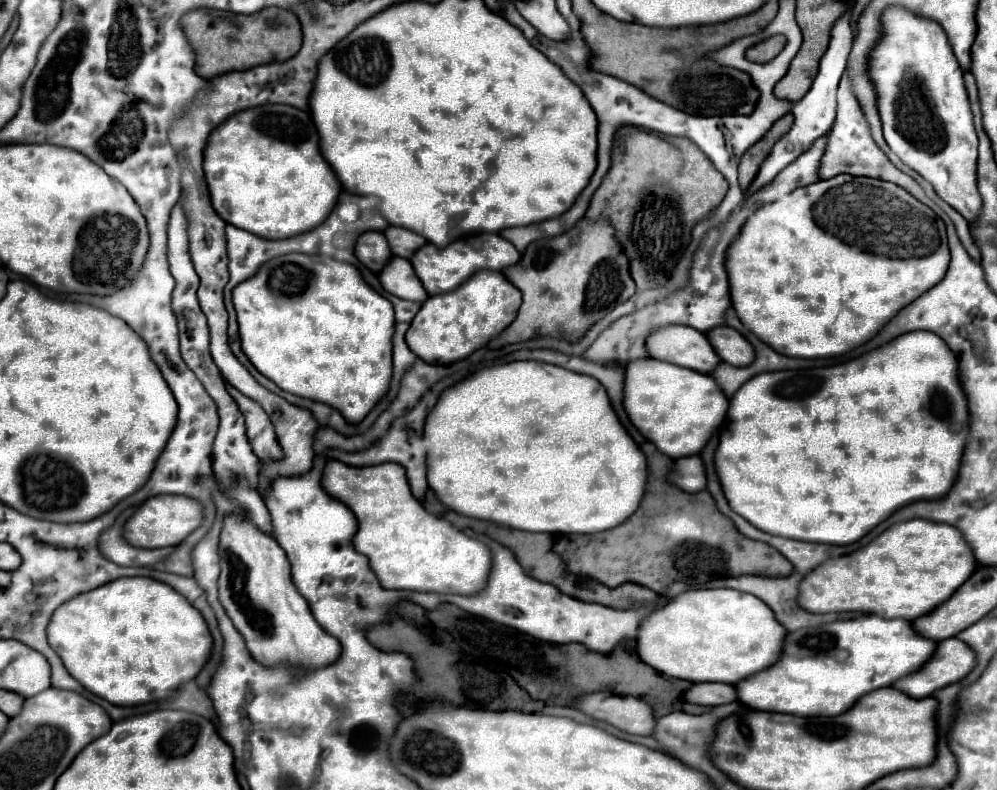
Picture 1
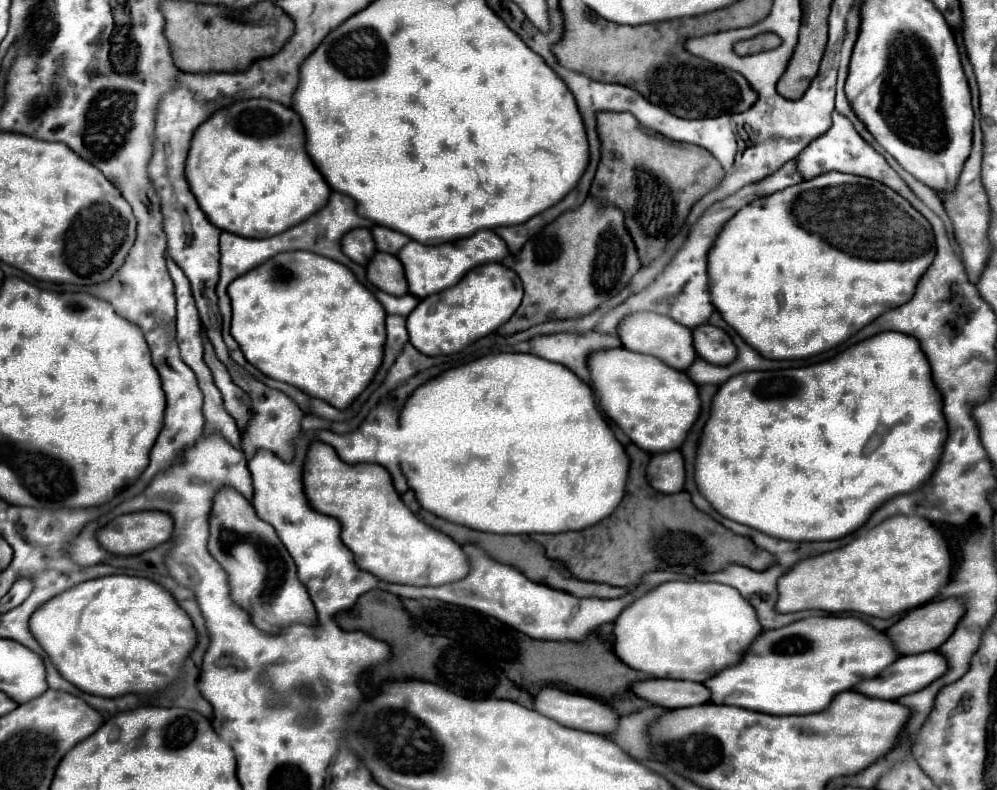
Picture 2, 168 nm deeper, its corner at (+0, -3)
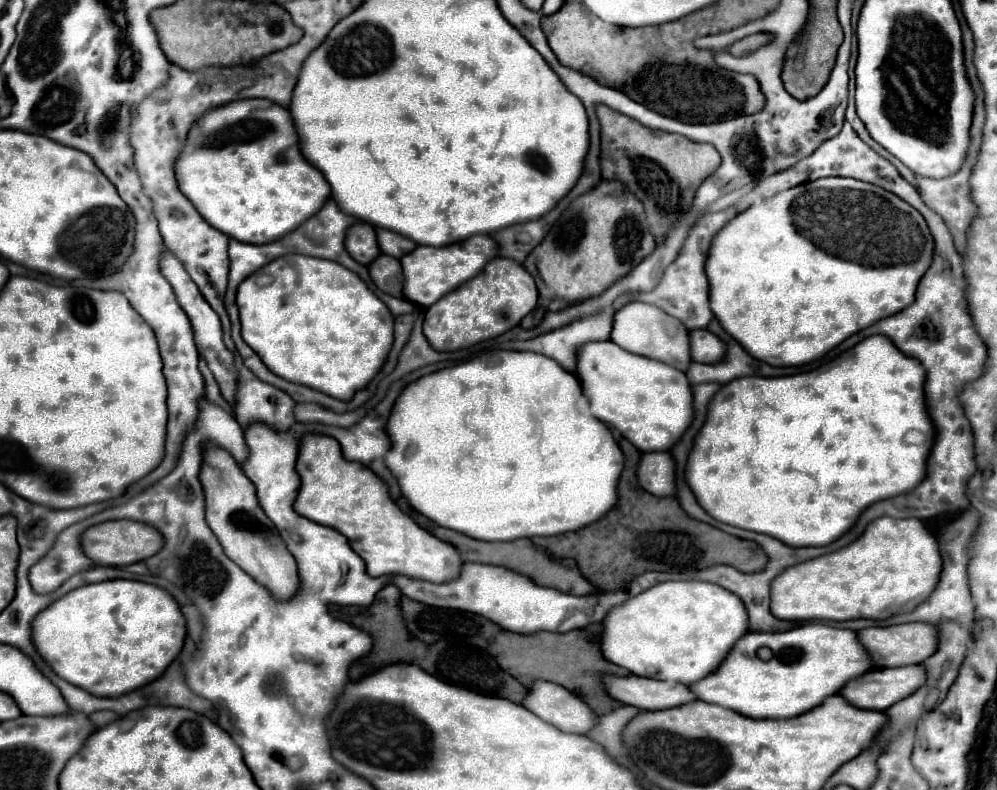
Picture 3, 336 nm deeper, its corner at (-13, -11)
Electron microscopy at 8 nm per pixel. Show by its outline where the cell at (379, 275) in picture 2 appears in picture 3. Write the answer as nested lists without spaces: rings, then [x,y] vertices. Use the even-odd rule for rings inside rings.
[[[381,254],[377,260],[373,260],[369,264],[369,274],[379,290],[383,290],[395,298],[403,298],[405,276],[403,276],[403,268],[401,268],[399,260],[395,260],[393,256]]]

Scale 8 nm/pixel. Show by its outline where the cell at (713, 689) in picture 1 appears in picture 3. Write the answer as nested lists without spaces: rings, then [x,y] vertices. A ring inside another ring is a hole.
[[[605,676],[603,682],[609,696],[613,696],[615,700],[651,712],[677,708],[697,700],[697,696],[689,690],[689,686],[679,682],[659,682],[639,676],[625,676],[625,678]]]

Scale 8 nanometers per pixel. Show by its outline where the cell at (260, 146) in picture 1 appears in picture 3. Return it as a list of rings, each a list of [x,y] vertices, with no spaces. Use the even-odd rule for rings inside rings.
[[[263,98],[239,100],[207,112],[203,120],[193,124],[175,166],[179,188],[193,202],[197,212],[229,238],[249,244],[269,244],[283,238],[315,216],[331,198],[331,186],[325,176],[311,166],[299,150],[299,136],[291,112]]]

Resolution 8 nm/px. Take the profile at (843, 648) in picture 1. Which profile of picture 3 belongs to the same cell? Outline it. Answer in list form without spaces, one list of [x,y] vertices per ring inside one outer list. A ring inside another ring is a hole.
[[[805,624],[789,632],[749,632],[735,644],[731,656],[723,662],[723,668],[715,676],[707,676],[699,684],[691,684],[699,692],[699,700],[711,702],[729,710],[735,710],[749,718],[795,718],[817,706],[821,706],[829,696],[841,692],[841,688],[875,668],[875,662],[867,648],[861,644],[857,632],[847,628],[831,628],[827,624]]]

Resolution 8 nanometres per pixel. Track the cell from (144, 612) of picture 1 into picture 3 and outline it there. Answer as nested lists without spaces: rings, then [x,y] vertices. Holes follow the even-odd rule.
[[[107,580],[81,586],[45,608],[45,612],[35,618],[33,636],[39,654],[63,680],[85,688],[93,696],[119,698],[163,676],[169,664],[183,650],[187,620],[179,608],[179,602],[163,588],[137,580]]]

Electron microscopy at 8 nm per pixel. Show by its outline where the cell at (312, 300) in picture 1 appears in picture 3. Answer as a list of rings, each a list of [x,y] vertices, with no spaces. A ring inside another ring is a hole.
[[[287,254],[241,282],[237,290],[241,336],[259,354],[263,364],[283,380],[319,390],[337,400],[351,400],[383,368],[393,348],[395,318],[389,308],[351,270],[323,258]]]

